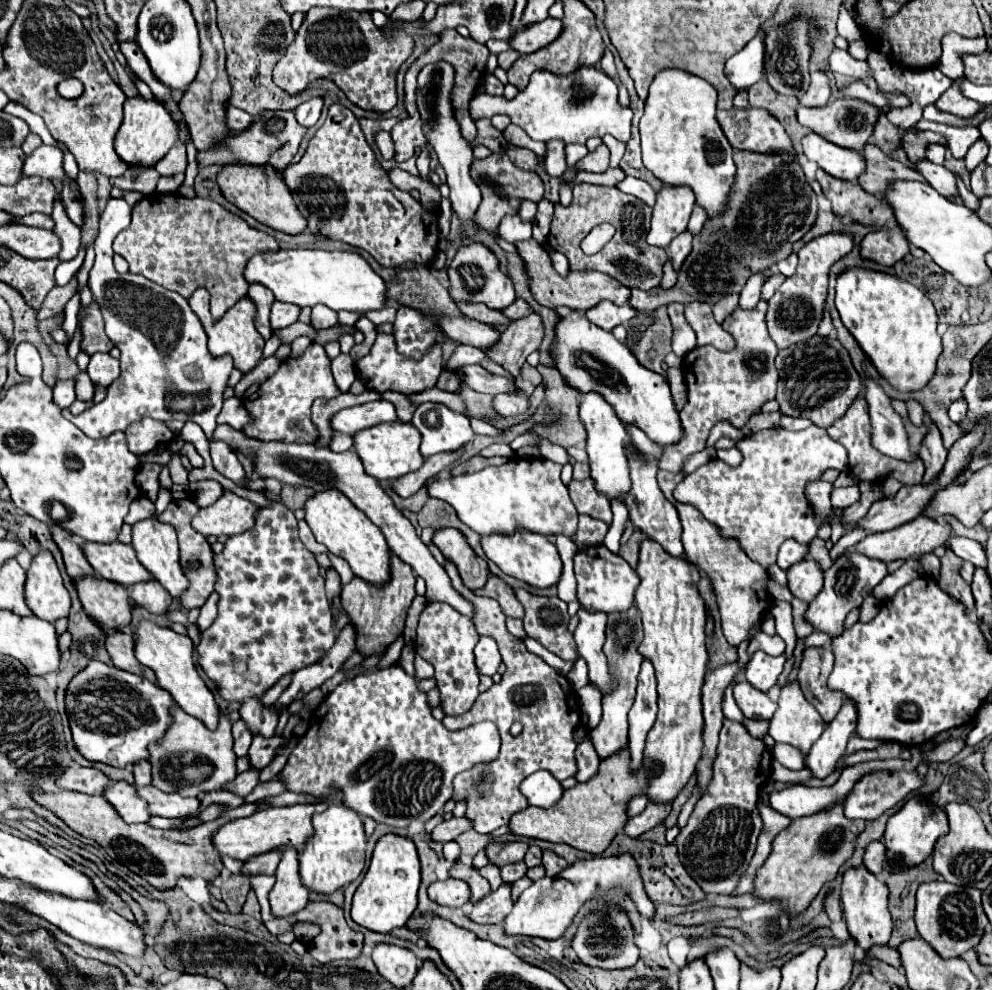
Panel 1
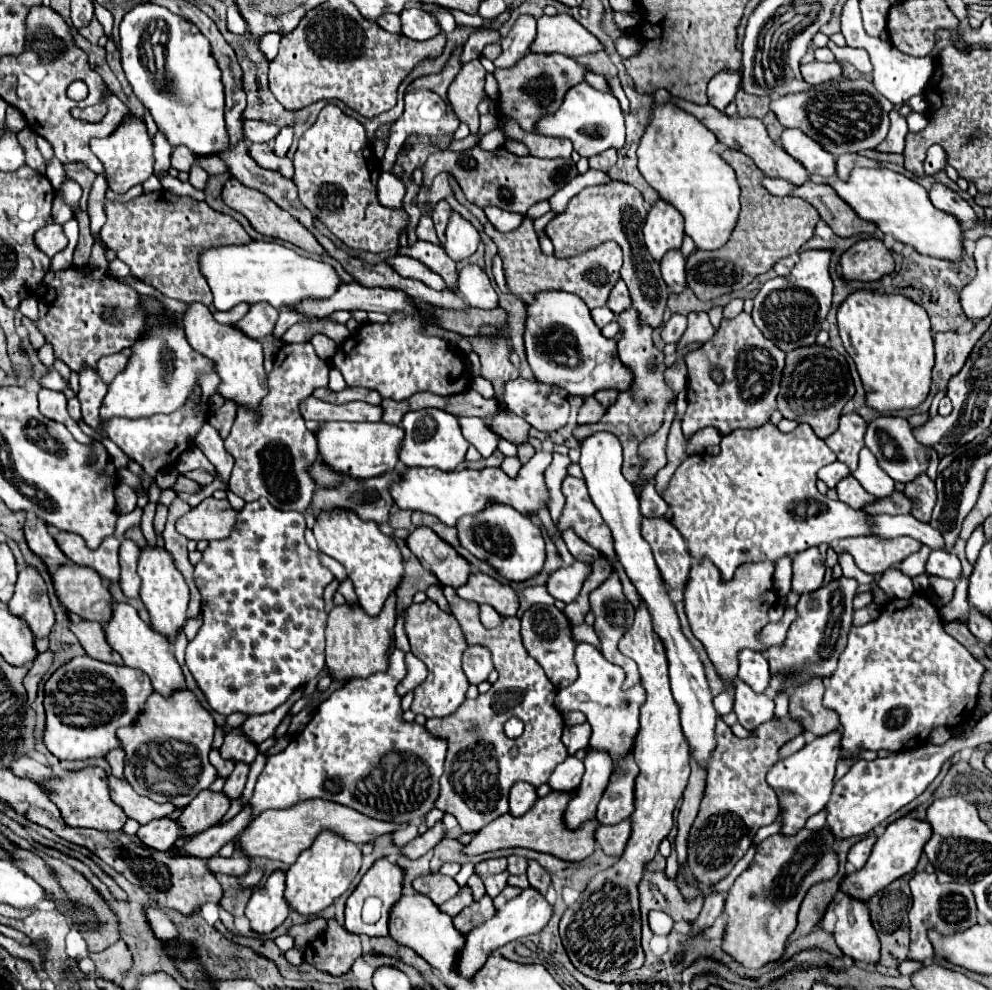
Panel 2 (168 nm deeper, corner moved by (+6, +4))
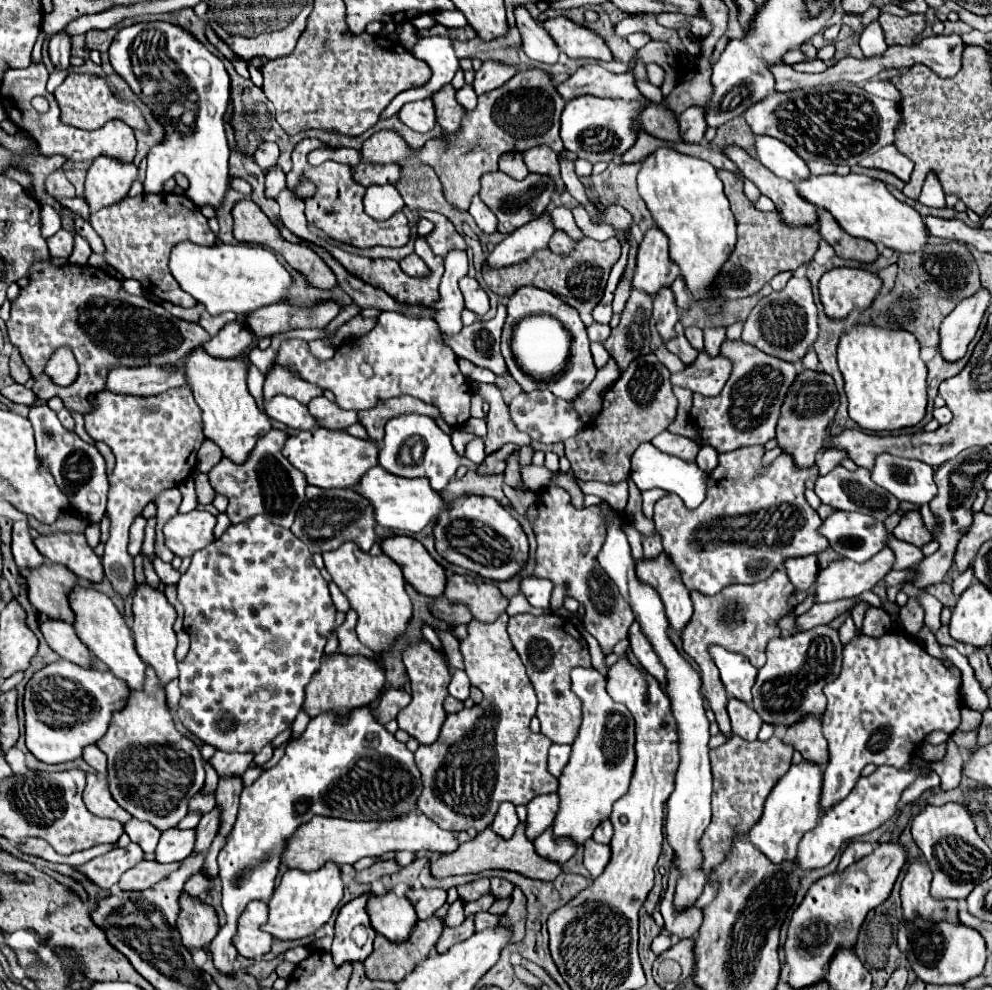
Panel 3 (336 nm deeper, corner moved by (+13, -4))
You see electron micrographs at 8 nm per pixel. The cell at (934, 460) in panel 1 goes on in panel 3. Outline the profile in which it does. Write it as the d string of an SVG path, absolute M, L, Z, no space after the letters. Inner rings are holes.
M917 509L907 511L907 513L901 517L899 525L893 529L893 533L895 533L897 539L907 541L907 543L913 543L913 545L917 545L917 547L921 547L923 543L929 543L929 541L933 539L931 533L927 531L923 519L921 519L921 513L919 513Z

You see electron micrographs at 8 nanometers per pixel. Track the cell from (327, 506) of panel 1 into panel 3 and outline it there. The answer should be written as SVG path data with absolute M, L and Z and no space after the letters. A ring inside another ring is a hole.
M345 541L339 549L323 553L325 569L349 599L351 609L357 611L357 637L375 653L391 649L395 635L401 635L411 617L411 601L405 591L405 577L401 567L387 555L369 555L359 549L355 541Z

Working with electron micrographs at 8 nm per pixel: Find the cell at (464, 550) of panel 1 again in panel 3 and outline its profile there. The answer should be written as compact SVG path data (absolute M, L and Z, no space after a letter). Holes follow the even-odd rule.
M391 535L381 543L381 549L401 567L405 579L419 593L427 597L439 597L445 591L445 569L427 553L427 549L417 539Z

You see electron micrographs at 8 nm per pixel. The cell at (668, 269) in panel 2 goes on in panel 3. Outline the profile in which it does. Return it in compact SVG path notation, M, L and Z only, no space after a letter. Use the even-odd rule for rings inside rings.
M661 287L653 301L653 317L657 321L659 335L667 341L675 335L675 323L679 319L679 309L675 305L675 295L671 287Z

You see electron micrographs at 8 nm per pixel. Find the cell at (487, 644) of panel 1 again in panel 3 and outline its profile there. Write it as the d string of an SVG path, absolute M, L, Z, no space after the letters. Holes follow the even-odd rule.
M453 669L453 679L449 683L449 695L453 695L459 701L465 701L469 697L469 677L463 669Z

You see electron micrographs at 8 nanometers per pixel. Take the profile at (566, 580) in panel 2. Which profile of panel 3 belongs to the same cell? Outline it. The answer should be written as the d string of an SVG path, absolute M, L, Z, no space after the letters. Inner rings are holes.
M527 577L521 581L521 591L525 593L527 601L533 607L549 609L551 595L553 595L553 583L549 579L539 579L539 577Z

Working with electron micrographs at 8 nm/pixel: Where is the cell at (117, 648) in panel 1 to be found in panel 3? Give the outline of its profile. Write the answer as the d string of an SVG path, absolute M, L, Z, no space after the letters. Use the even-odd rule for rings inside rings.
M43 619L41 621L41 633L45 635L51 649L55 649L63 659L67 659L79 667L91 669L91 661L93 661L91 651L75 635L73 625L63 623L63 621L55 621L55 619Z

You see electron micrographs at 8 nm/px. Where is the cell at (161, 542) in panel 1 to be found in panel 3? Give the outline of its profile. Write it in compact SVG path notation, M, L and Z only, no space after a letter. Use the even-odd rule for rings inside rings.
M139 583L133 595L133 639L139 657L151 665L163 685L167 685L171 679L177 677L177 659L175 659L175 647L177 647L177 637L173 631L173 623L177 619L177 611L173 605L167 601L165 593L157 587L151 587L149 583Z

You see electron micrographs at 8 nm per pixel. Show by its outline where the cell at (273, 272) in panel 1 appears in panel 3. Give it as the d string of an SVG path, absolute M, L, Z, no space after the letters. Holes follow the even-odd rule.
M183 241L171 251L169 269L181 289L203 303L211 315L225 311L247 315L261 307L285 301L291 285L295 283L291 273L277 261L273 251L259 245L219 243L213 247L201 247L191 241Z

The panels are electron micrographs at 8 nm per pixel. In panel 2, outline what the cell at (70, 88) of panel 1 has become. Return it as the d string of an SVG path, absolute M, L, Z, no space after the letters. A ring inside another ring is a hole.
M74 81L68 87L68 97L74 99L74 101L82 101L82 99L86 99L86 95L88 95L88 89L86 89L86 85L82 81Z

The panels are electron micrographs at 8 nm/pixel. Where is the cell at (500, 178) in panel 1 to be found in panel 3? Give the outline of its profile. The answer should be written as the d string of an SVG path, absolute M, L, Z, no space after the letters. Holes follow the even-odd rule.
M491 171L481 175L479 181L481 181L479 197L499 219L499 233L513 233L517 227L539 217L549 205L551 197L557 193L555 179L549 175L539 175L539 173L529 173L523 181L517 181L503 171Z

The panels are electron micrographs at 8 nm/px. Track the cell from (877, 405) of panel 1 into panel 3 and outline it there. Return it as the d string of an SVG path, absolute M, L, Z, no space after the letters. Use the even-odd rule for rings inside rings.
M879 453L875 457L871 479L899 501L909 501L915 505L929 503L937 493L933 469L927 463L895 457L891 453Z

